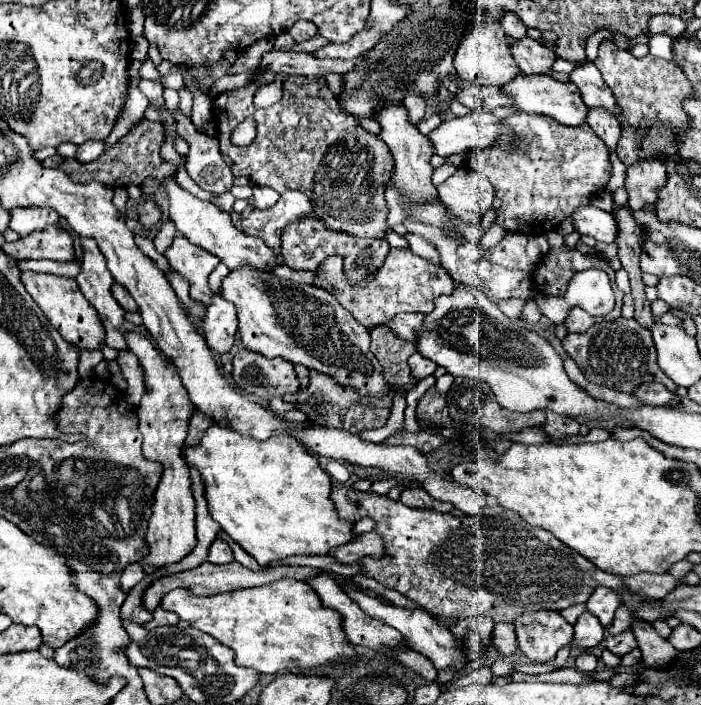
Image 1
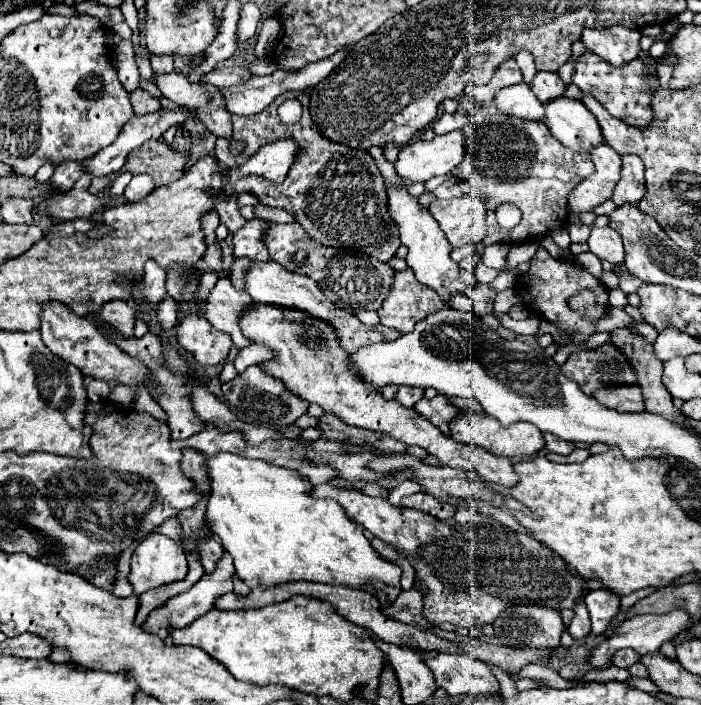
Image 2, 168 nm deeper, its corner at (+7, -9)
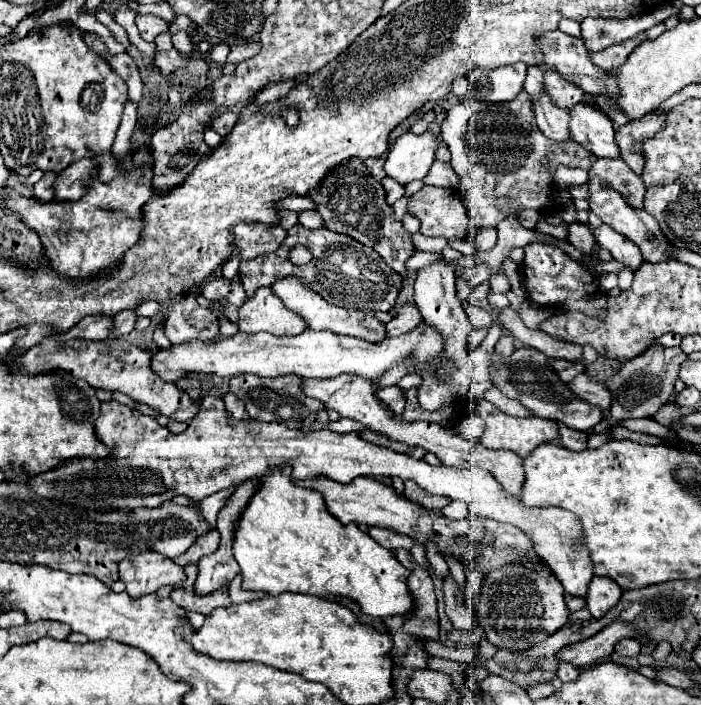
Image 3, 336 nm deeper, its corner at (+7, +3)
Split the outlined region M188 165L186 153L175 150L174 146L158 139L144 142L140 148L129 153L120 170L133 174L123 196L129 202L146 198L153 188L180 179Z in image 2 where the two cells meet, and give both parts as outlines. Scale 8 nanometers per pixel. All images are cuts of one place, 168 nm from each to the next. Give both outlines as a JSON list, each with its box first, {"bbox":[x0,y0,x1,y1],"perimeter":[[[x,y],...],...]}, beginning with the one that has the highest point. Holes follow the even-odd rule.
[{"bbox":[120,139,188,187],"perimeter":[[[154,139],[132,150],[120,172],[129,172],[133,175],[147,174],[153,179],[154,186],[159,187],[180,179],[188,165],[186,153]]]},{"bbox":[123,175,155,202],"perimeter":[[[133,175],[130,184],[127,184],[127,187],[125,187],[123,196],[129,202],[137,202],[137,200],[146,198],[147,194],[151,193],[155,187],[153,179],[149,175]]]}]

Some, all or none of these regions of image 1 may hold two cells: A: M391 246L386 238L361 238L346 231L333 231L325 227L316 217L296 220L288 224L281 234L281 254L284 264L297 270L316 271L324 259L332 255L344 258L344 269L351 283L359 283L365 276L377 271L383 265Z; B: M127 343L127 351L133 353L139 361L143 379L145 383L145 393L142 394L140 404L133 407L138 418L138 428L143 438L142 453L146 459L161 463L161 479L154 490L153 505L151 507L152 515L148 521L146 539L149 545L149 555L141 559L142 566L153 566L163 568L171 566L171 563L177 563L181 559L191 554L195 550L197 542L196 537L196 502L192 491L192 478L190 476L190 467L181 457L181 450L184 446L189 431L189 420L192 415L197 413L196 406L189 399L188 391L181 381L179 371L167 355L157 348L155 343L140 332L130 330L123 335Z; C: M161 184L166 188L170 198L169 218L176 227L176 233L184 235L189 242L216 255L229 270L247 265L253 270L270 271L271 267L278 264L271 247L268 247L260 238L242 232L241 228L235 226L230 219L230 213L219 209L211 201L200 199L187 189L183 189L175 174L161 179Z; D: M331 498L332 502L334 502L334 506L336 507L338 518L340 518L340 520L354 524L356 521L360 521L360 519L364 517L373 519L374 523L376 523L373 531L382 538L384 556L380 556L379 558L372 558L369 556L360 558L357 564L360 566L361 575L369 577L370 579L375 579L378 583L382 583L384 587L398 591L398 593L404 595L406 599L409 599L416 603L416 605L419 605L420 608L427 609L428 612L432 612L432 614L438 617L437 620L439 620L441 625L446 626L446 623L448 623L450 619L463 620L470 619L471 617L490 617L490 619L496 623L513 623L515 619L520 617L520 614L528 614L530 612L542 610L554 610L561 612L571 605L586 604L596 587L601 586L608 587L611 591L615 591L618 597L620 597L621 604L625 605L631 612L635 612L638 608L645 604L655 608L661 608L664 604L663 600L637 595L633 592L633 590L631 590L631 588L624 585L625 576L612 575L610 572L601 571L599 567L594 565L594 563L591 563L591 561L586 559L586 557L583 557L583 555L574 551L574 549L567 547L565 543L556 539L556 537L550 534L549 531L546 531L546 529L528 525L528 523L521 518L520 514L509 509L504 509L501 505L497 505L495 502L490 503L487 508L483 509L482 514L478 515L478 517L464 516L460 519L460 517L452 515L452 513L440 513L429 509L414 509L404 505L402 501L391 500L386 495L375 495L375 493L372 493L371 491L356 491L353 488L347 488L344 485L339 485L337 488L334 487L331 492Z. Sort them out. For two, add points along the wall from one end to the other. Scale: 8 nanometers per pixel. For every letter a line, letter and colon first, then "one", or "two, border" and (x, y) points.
A: one
B: one
C: one
D: one

